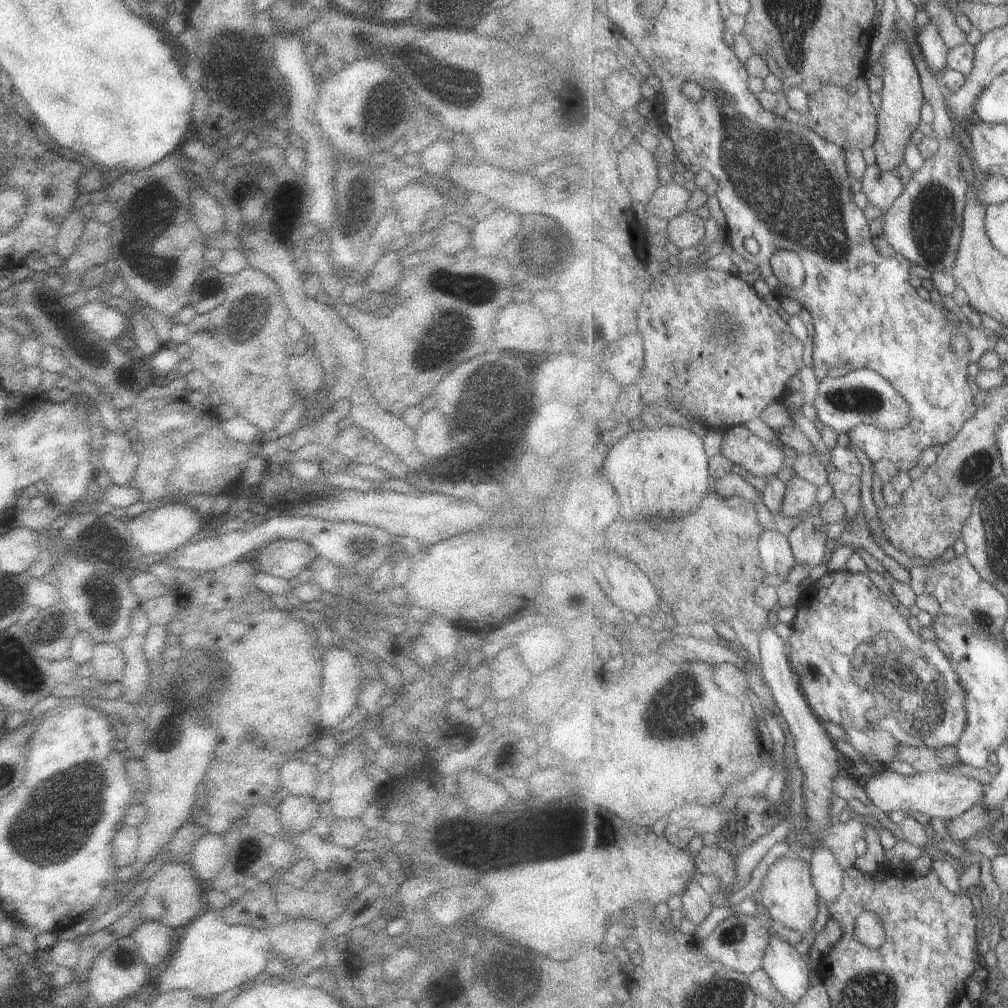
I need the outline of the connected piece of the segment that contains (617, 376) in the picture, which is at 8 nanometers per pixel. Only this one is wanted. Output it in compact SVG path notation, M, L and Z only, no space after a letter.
M634 332L634 334L618 338L614 344L610 344L610 348L606 352L606 360L610 364L611 377L618 383L619 391L632 386L644 372L646 364L645 336L641 332Z

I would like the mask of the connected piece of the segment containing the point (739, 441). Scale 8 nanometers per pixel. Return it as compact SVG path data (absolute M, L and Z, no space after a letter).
M746 425L737 426L724 435L721 452L731 458L738 469L742 466L753 477L760 476L765 480L778 476L790 462L782 446L753 434Z

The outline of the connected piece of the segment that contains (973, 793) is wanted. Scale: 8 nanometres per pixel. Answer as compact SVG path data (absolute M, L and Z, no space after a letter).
M883 767L870 777L865 791L870 800L884 813L892 813L898 809L905 812L922 812L929 818L939 818L946 822L961 817L982 803L987 787L988 784L980 779L952 771L904 775L902 772Z

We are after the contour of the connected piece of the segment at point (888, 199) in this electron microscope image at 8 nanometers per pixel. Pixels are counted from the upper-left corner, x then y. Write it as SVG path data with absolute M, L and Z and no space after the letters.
M877 162L869 166L862 178L862 183L862 190L869 196L870 204L880 208L884 215L902 196L907 186L897 171L884 172Z

